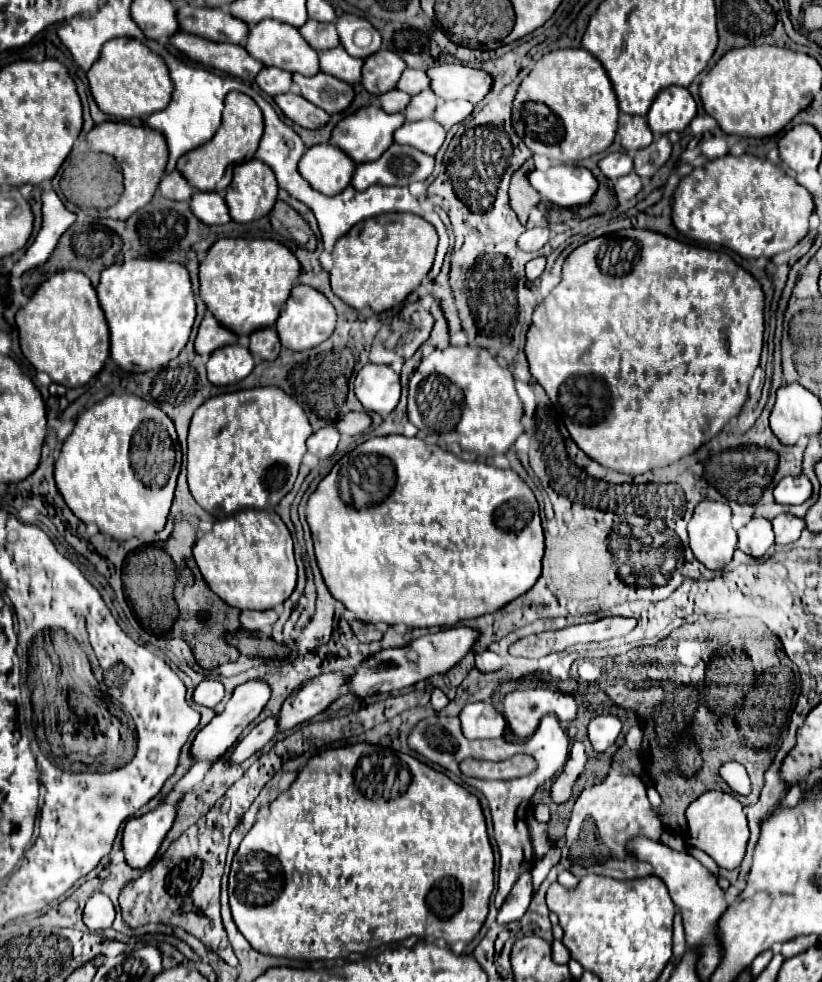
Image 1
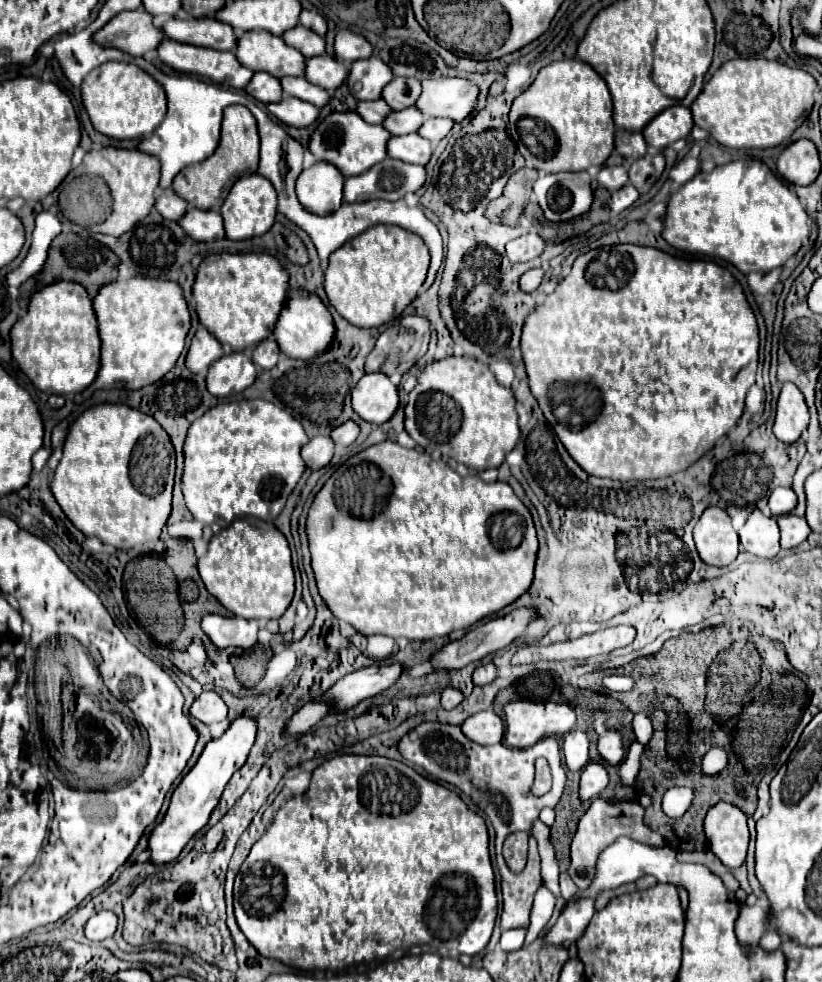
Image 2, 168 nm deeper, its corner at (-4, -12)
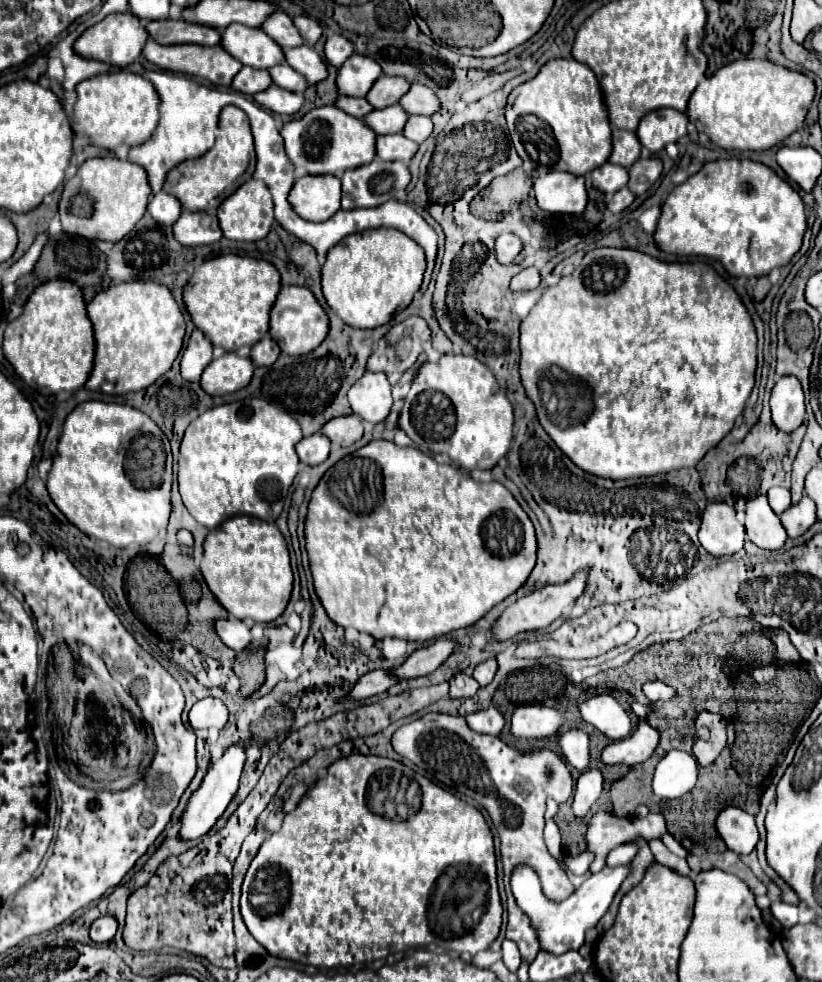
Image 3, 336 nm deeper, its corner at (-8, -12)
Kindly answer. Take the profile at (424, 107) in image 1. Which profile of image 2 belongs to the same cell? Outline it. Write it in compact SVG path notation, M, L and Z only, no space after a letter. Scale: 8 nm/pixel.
M415 106L401 110L401 112L391 112L391 116L383 120L383 126L387 128L387 132L391 132L391 136L403 136L409 132L417 132L421 124L423 124L423 114Z

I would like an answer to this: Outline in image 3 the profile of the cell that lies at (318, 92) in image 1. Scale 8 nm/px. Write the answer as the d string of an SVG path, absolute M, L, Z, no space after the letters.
M281 64L279 68L271 68L271 78L273 78L273 82L279 86L279 88L283 88L283 90L289 90L289 92L305 92L307 90L307 80L299 74L299 72L295 72L291 66L287 66L287 64Z

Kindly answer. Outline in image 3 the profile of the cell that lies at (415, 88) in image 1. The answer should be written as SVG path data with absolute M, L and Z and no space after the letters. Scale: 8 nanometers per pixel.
M381 76L375 82L375 88L371 88L371 92L367 94L367 100L375 108L387 108L397 104L409 92L409 88L411 84L401 76Z

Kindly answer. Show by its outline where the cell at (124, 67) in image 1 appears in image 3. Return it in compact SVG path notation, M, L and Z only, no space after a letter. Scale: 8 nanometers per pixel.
M109 70L99 76L91 76L77 86L77 102L73 108L75 130L93 136L93 142L101 148L115 148L121 144L143 144L159 124L159 94L155 86L129 70Z

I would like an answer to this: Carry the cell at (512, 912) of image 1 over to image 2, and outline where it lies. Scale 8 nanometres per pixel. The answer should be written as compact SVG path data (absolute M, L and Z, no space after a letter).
M517 928L517 930L505 930L501 934L501 948L505 952L515 952L523 946L523 940L525 940L525 934L527 930L525 928Z

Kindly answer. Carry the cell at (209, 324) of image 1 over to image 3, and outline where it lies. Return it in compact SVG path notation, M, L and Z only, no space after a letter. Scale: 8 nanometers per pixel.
M193 330L187 350L181 358L181 372L187 380L199 380L207 364L213 360L213 344L201 330Z

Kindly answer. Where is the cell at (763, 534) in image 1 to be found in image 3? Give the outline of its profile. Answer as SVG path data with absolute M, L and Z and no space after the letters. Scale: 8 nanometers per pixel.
M755 496L747 502L747 510L745 510L745 530L749 540L759 546L761 550L767 552L775 552L781 550L787 534L785 528L779 520L779 516L771 510L767 496Z

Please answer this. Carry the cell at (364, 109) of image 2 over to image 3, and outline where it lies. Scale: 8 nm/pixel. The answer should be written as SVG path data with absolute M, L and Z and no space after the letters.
M339 96L339 108L349 112L355 118L365 118L369 112L373 112L373 106L365 98L349 98L349 96Z

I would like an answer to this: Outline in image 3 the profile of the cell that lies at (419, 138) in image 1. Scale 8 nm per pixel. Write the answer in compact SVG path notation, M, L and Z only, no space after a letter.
M391 134L391 136L379 136L377 140L377 156L381 160L399 160L399 162L409 162L415 152L419 150L419 144L411 142L409 138L401 134Z

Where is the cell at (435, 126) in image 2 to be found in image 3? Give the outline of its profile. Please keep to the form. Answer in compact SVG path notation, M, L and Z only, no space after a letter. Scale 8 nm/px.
M411 116L407 120L407 128L403 128L403 136L411 138L413 142L425 142L433 132L433 122L429 116Z

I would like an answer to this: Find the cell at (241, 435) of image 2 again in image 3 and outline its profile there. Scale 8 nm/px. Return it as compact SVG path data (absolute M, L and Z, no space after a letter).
M259 398L215 406L187 427L179 454L179 492L189 514L209 530L237 514L275 522L299 472L295 444L303 438L299 422Z

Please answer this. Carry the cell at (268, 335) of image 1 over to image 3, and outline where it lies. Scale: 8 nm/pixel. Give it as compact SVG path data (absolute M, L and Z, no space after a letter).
M265 336L251 348L251 360L255 366L271 366L279 358L281 350L271 336Z

